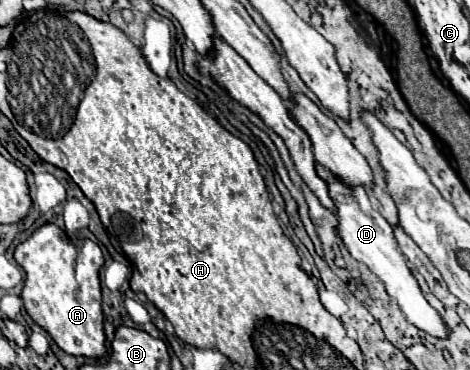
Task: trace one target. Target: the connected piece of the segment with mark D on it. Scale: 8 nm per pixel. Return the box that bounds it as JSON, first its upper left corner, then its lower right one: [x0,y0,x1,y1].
[315,163,447,337]

